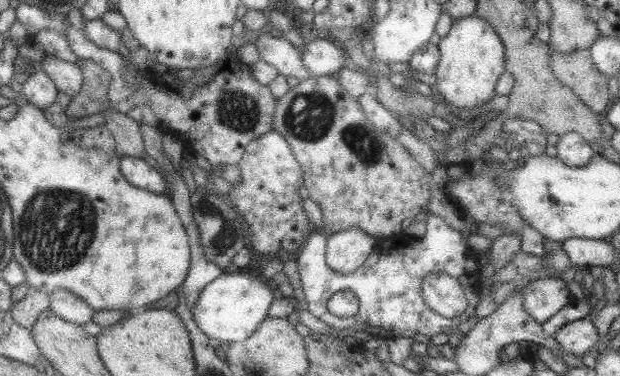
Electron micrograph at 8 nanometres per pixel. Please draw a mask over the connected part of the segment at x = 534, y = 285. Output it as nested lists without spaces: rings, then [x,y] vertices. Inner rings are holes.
[[[553,276],[533,280],[523,292],[527,314],[541,325],[563,309],[571,297],[565,280]]]

